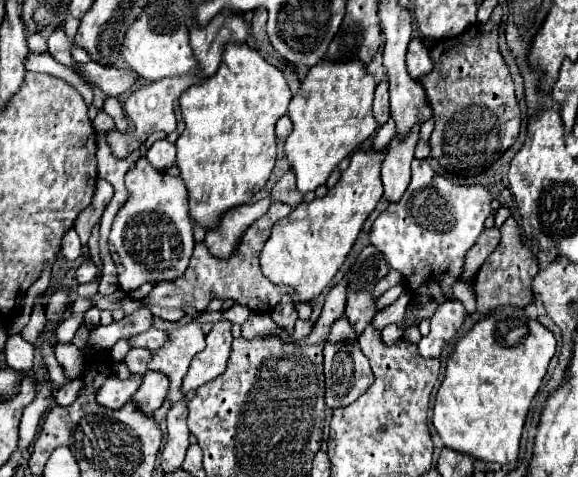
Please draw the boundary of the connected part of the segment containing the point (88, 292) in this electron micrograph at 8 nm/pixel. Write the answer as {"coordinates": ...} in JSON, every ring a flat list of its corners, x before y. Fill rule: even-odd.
{"coordinates":[[94,280,90,284,80,284,78,286,78,296,82,296,82,298,88,298,88,300,94,302,96,294,98,294,98,280]]}

